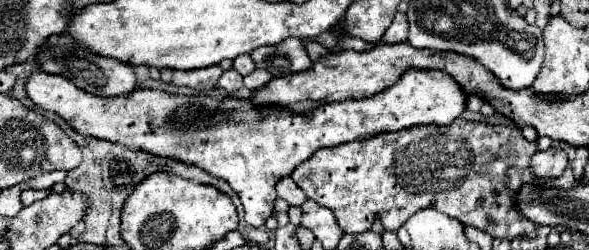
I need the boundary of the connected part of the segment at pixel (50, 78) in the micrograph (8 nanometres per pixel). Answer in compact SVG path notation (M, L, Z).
M43 70L31 74L27 80L27 96L41 106L43 110L51 110L59 114L73 130L77 130L83 136L93 136L109 142L123 144L127 148L137 148L143 152L151 152L155 156L163 156L169 160L179 160L185 164L193 164L215 178L223 178L229 182L229 186L239 194L241 204L245 208L245 220L253 228L261 228L265 220L273 214L273 204L277 198L275 184L279 178L293 172L293 168L301 162L305 162L315 150L339 146L355 140L365 140L383 132L393 130L405 130L409 126L421 126L421 124L437 124L447 126L455 118L459 118L467 110L467 94L461 90L461 86L439 70L409 70L397 84L391 88L369 96L361 100L343 100L343 102L331 102L321 104L313 112L291 112L285 108L273 108L273 106L253 106L249 98L217 98L217 96L181 96L181 94L169 94L161 90L149 90L149 88L137 88L125 96L95 96L85 90L79 90L71 80L55 74L47 74Z

